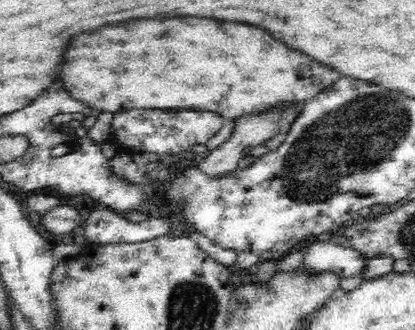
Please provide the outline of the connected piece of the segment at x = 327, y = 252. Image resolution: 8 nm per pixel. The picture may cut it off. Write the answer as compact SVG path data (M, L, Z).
M334 242L312 243L306 246L303 264L300 270L311 272L327 271L349 278L365 271L367 261L361 254L350 247L343 247Z

